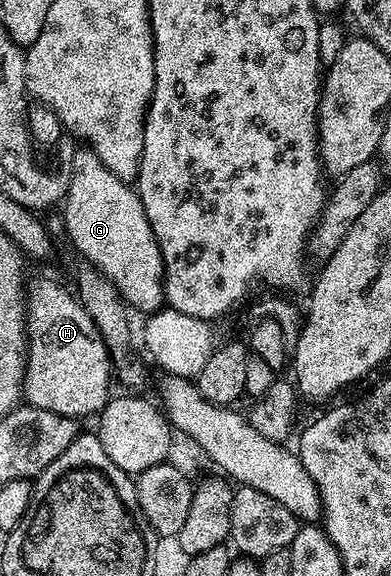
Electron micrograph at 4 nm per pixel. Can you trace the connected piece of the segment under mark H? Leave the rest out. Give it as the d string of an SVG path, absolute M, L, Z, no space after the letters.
M37 281L27 289L27 356L23 397L28 404L38 407L61 407L66 401L73 405L72 416L78 419L92 418L100 414L109 402L109 377L111 381L111 358L109 348L103 343L91 315L87 315L81 302L72 292L53 281Z

